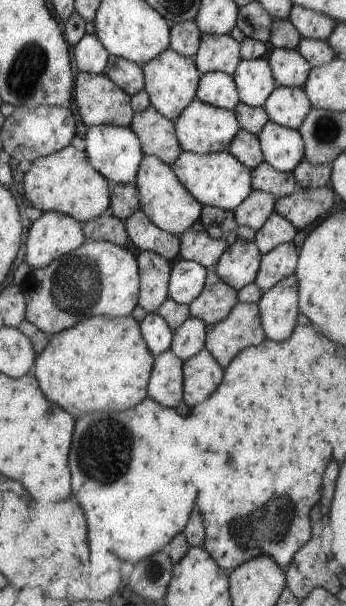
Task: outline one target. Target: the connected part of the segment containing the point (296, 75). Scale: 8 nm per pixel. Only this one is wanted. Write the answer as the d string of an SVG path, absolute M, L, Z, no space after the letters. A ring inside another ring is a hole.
M275 48L267 57L278 86L303 87L310 71L310 62L296 49Z

